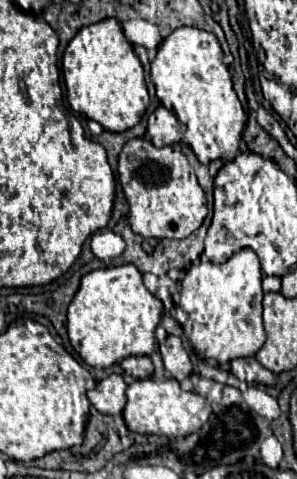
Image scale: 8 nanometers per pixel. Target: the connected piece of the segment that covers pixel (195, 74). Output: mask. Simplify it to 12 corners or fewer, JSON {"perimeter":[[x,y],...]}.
{"perimeter":[[188,26],[150,74],[202,164],[232,162],[248,118],[214,34]]}

